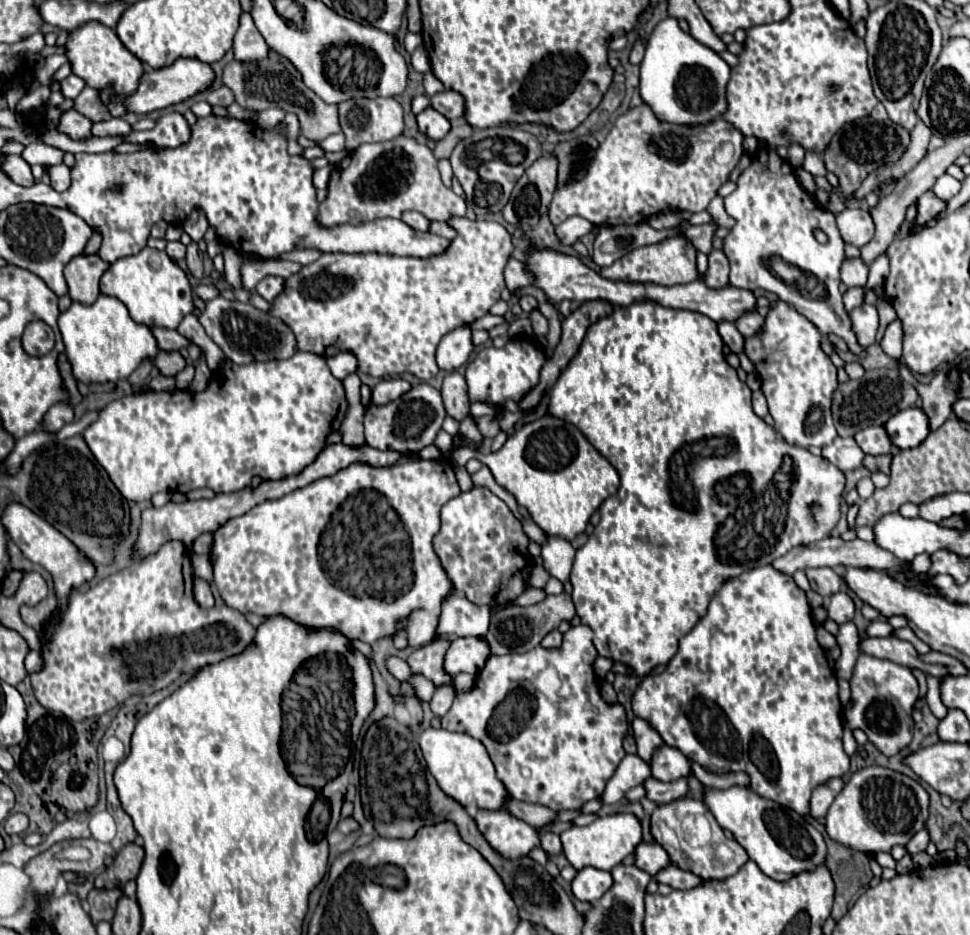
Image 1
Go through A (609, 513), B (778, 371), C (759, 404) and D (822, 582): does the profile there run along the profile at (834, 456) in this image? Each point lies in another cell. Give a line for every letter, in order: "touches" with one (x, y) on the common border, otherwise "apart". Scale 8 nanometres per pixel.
A: touches (834, 464)
B: touches (830, 442)
C: apart
D: apart

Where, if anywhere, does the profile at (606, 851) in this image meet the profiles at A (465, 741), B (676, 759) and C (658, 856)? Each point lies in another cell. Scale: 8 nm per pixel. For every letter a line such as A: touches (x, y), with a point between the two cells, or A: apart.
A: apart
B: apart
C: touches (636, 847)

